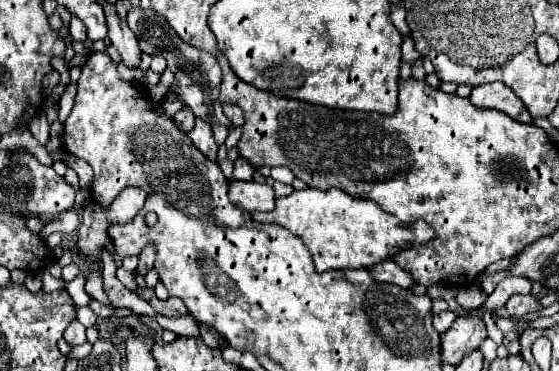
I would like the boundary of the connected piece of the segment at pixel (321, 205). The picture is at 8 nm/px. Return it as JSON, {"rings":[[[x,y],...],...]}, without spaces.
{"rings":[[[311,187],[293,191],[287,197],[277,197],[273,211],[251,213],[251,217],[255,223],[277,223],[297,235],[309,249],[319,273],[331,269],[367,269],[377,261],[391,259],[409,245],[433,237],[433,229],[423,221],[417,221],[413,227],[403,227],[397,217],[385,213],[375,201],[349,197],[345,191],[335,187],[327,191]]]}

